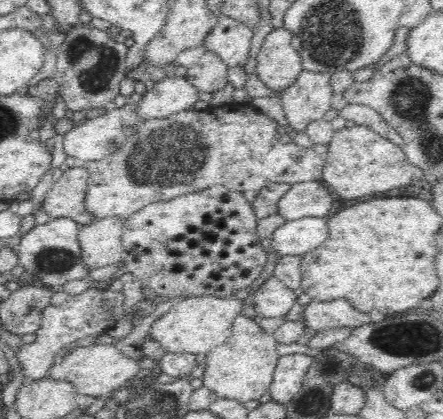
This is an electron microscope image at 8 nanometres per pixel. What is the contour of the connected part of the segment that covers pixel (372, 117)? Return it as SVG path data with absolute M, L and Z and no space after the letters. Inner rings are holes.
M349 104L339 112L339 116L346 120L353 120L356 125L370 127L374 132L381 134L388 140L396 143L402 149L405 144L402 136L390 127L374 109L363 104Z

